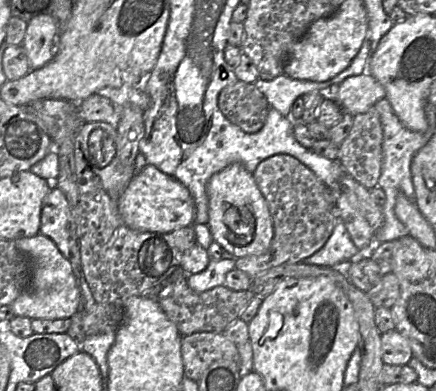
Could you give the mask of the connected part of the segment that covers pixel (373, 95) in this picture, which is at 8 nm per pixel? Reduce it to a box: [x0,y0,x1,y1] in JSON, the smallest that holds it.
[337,74,386,116]

